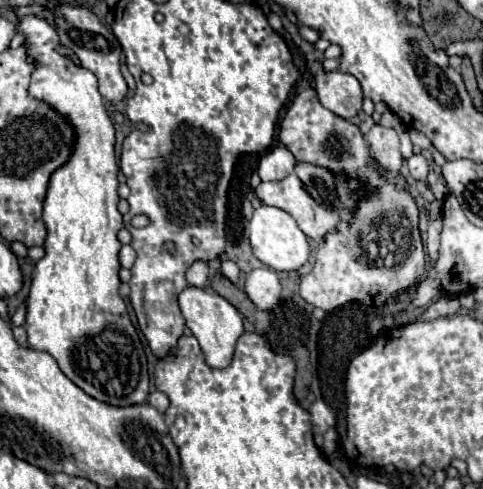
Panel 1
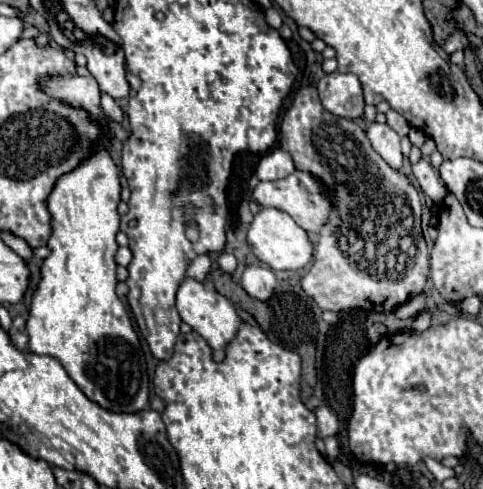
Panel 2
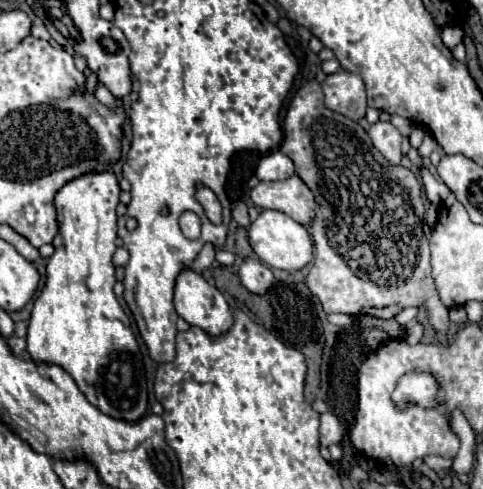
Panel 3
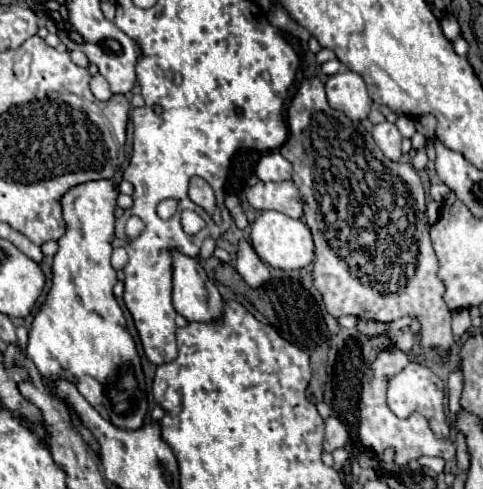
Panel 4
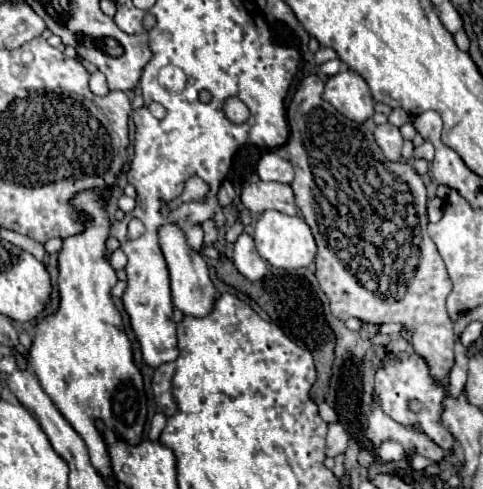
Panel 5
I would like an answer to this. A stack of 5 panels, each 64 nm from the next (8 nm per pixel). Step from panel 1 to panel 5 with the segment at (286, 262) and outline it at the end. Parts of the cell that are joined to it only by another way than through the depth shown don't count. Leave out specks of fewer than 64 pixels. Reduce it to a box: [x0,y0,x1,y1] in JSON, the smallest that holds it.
[254,210,316,268]

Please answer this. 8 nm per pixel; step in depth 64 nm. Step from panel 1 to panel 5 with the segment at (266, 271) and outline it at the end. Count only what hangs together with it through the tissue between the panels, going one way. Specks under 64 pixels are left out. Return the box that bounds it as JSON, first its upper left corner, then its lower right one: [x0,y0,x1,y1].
[232,232,266,280]

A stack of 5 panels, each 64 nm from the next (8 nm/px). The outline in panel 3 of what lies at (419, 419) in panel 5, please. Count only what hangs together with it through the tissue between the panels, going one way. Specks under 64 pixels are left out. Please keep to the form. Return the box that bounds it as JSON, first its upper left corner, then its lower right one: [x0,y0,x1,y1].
[392,372,440,408]

